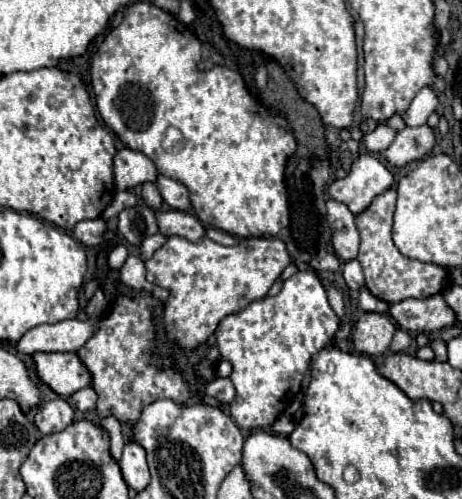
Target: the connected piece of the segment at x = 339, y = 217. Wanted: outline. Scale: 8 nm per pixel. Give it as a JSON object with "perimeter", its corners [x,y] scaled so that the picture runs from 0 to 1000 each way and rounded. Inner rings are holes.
{"perimeter":[[[710,401],[706,429],[714,437],[719,493],[736,521],[762,521],[775,509],[775,461],[766,449],[766,429],[736,405]]]}

